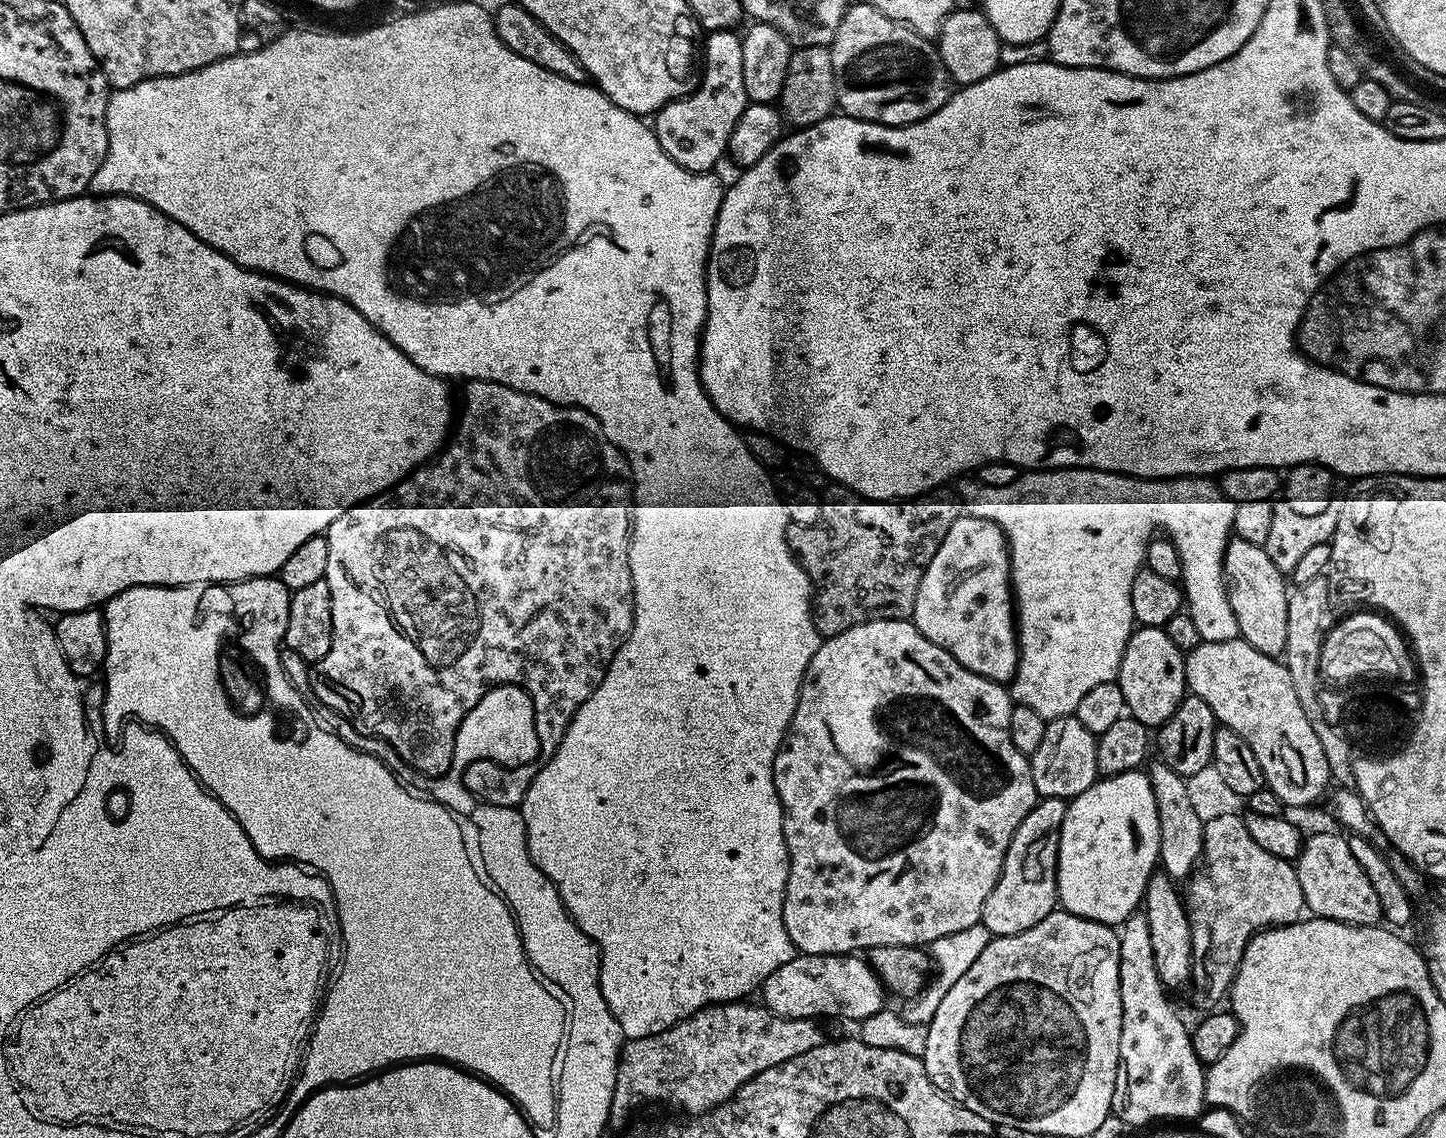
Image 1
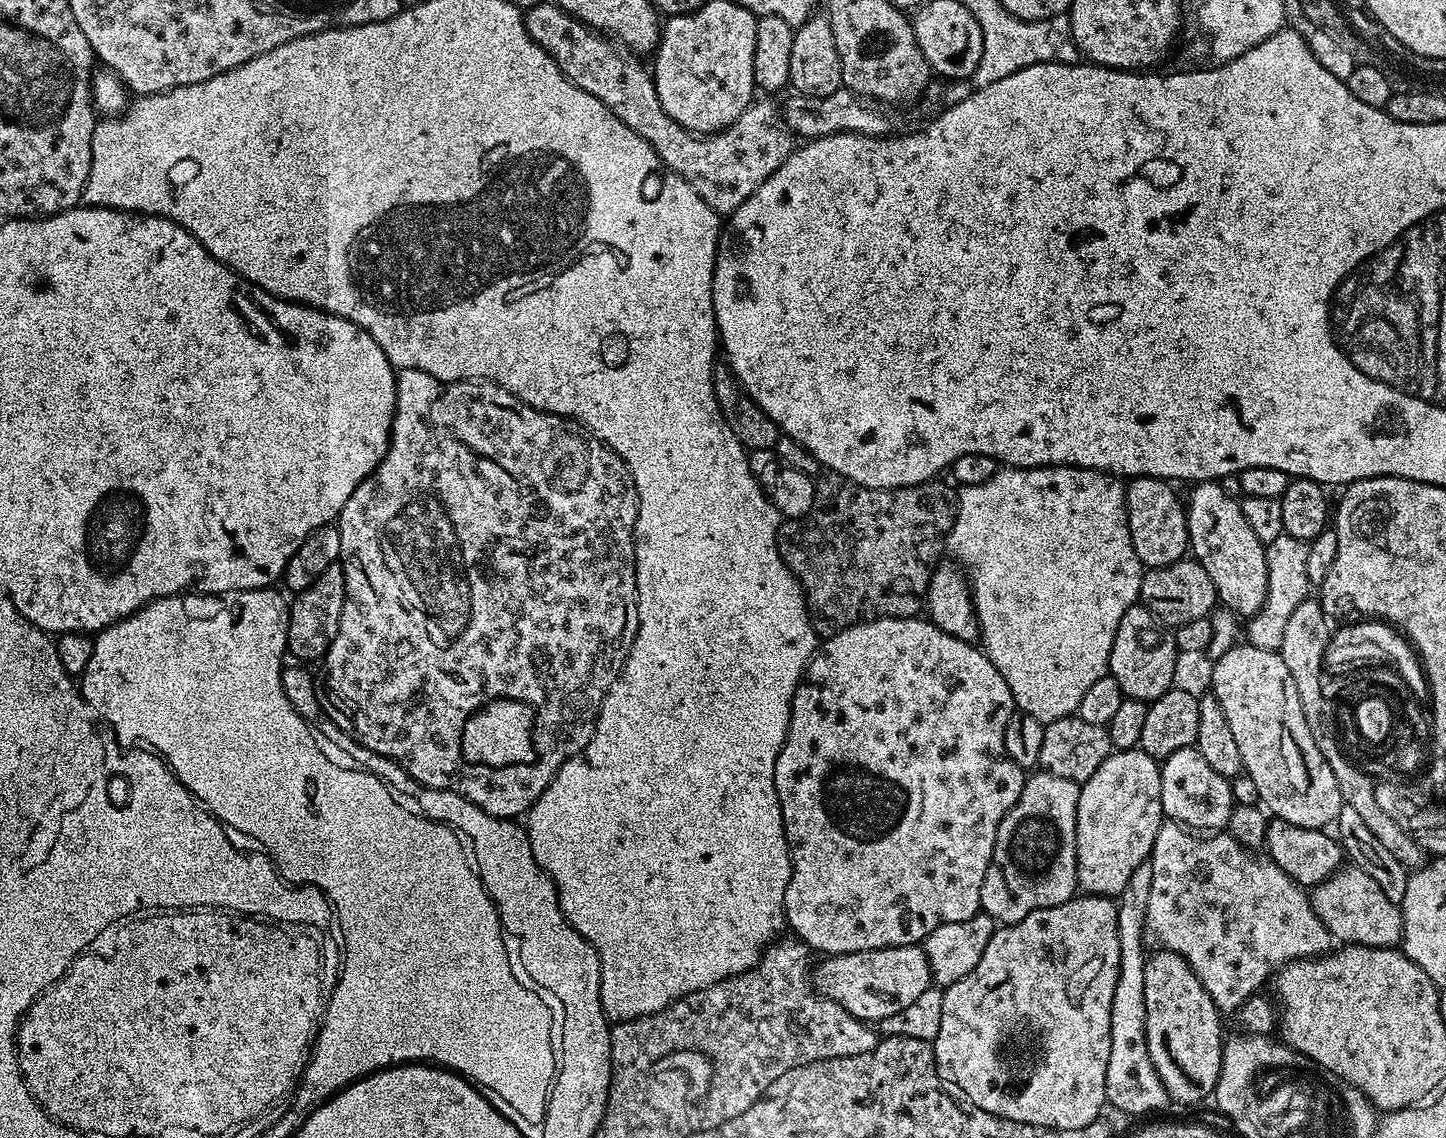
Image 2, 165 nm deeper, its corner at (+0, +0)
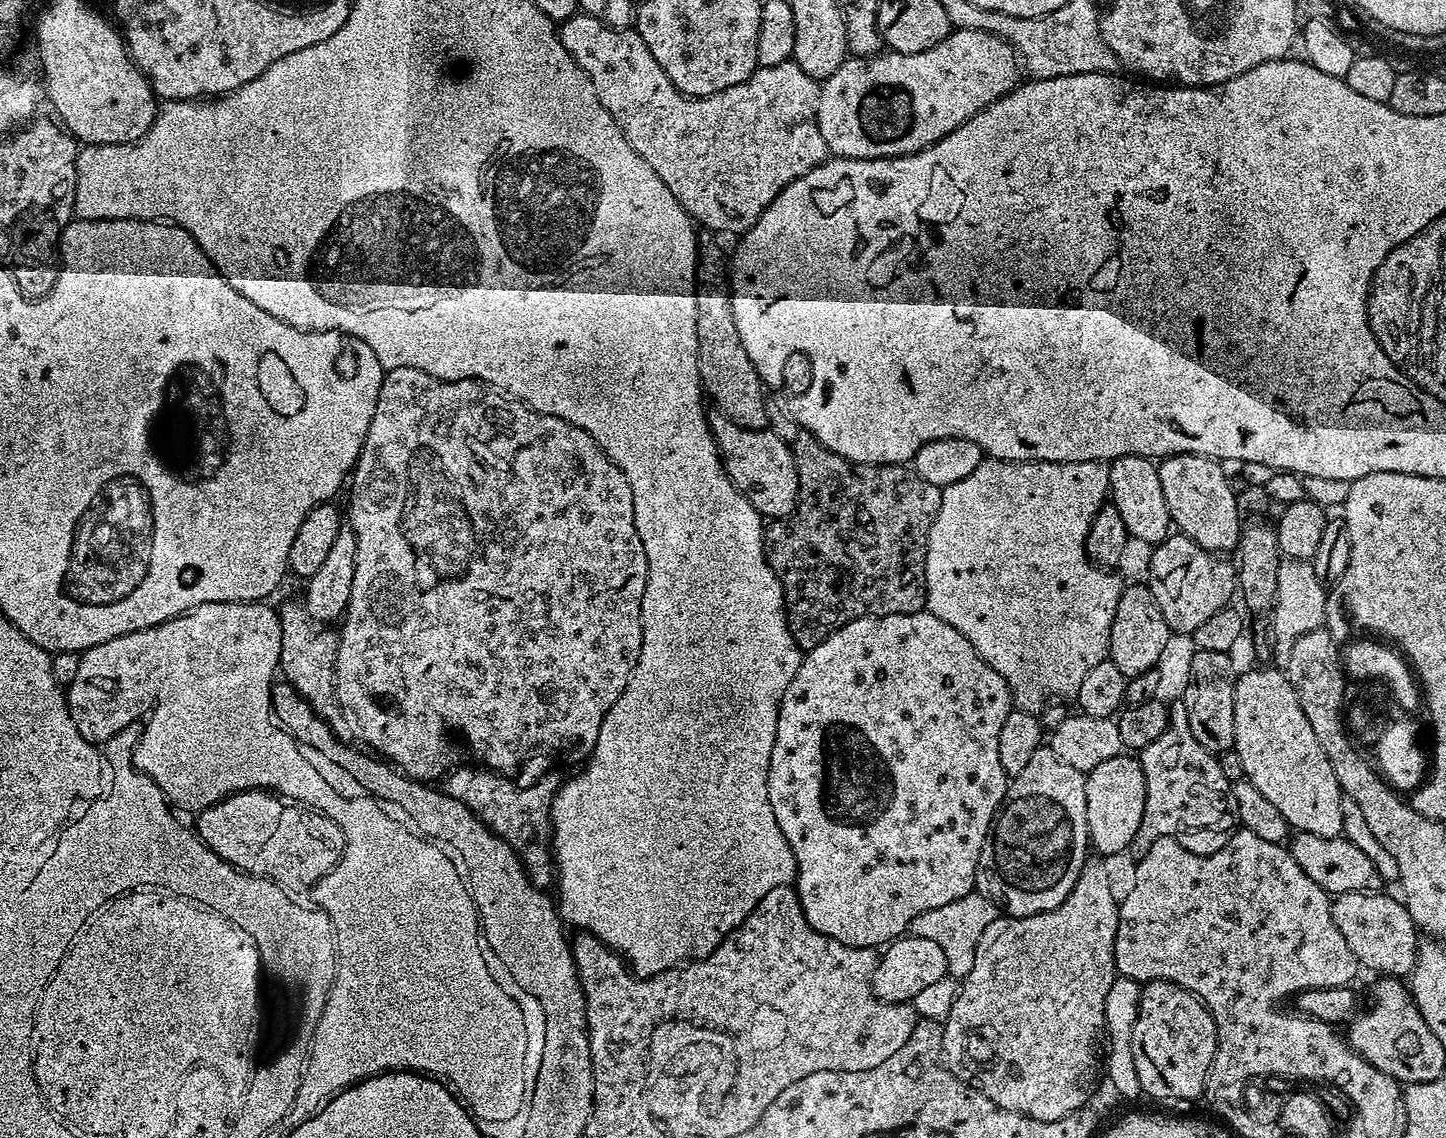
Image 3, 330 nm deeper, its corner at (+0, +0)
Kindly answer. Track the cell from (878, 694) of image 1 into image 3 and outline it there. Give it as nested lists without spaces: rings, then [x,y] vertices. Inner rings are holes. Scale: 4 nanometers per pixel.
[[[927,610],[915,612],[909,616],[863,616],[846,626],[842,626],[830,638],[826,638],[818,646],[807,649],[806,655],[801,659],[798,674],[790,682],[786,694],[782,698],[782,706],[778,714],[778,730],[774,738],[774,750],[770,754],[770,774],[768,775],[768,789],[770,790],[770,806],[774,810],[774,818],[778,818],[778,826],[782,826],[782,834],[786,834],[786,842],[794,850],[796,858],[796,878],[794,887],[796,893],[800,895],[800,901],[804,907],[806,920],[818,934],[824,934],[842,942],[846,946],[855,948],[872,948],[879,949],[881,946],[887,946],[894,940],[900,939],[911,929],[914,918],[918,914],[926,914],[926,910],[934,910],[938,906],[946,906],[948,902],[954,902],[962,898],[966,893],[976,888],[976,871],[980,865],[980,855],[988,842],[988,837],[992,831],[992,825],[1007,797],[1010,787],[1010,778],[1002,770],[1002,758],[998,754],[998,737],[1002,734],[1002,722],[1006,722],[1008,713],[1013,711],[1014,701],[1012,691],[1008,689],[1008,684],[984,659],[970,646],[970,642],[954,626],[942,622],[933,612]]]

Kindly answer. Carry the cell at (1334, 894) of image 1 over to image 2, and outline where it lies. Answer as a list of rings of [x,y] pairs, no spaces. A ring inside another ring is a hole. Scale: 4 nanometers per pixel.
[[[1342,866],[1329,878],[1322,881],[1311,889],[1310,899],[1314,914],[1326,926],[1326,930],[1332,935],[1333,941],[1345,944],[1361,944],[1371,948],[1396,948],[1402,941],[1402,914],[1400,905],[1390,902],[1386,894],[1382,894],[1382,889],[1378,887],[1378,882],[1366,874],[1366,870],[1355,866]]]

